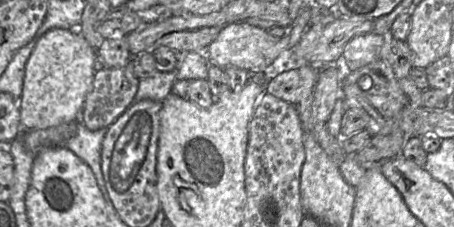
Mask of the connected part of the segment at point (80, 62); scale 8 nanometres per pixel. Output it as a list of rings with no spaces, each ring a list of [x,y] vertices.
[[[54,28],[44,33],[25,67],[23,91],[18,101],[22,128],[47,129],[80,121],[97,69],[98,54],[78,31]]]

